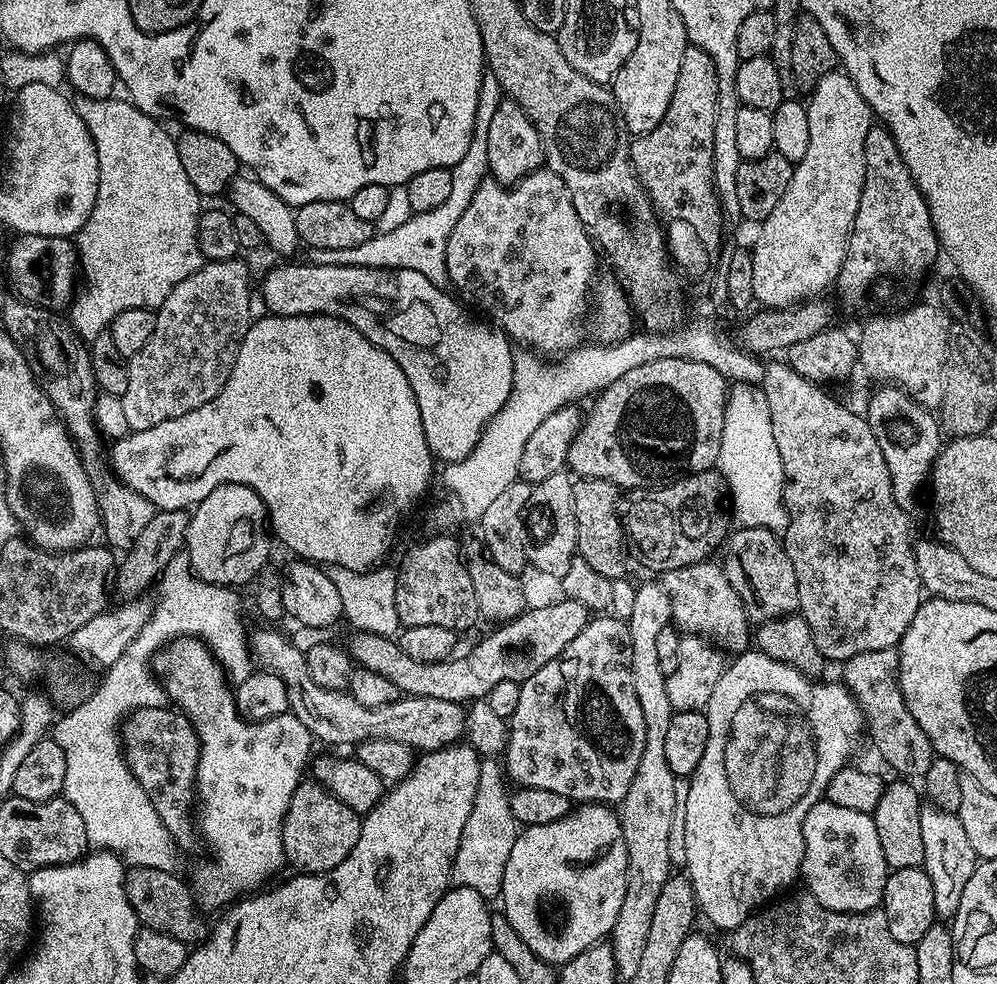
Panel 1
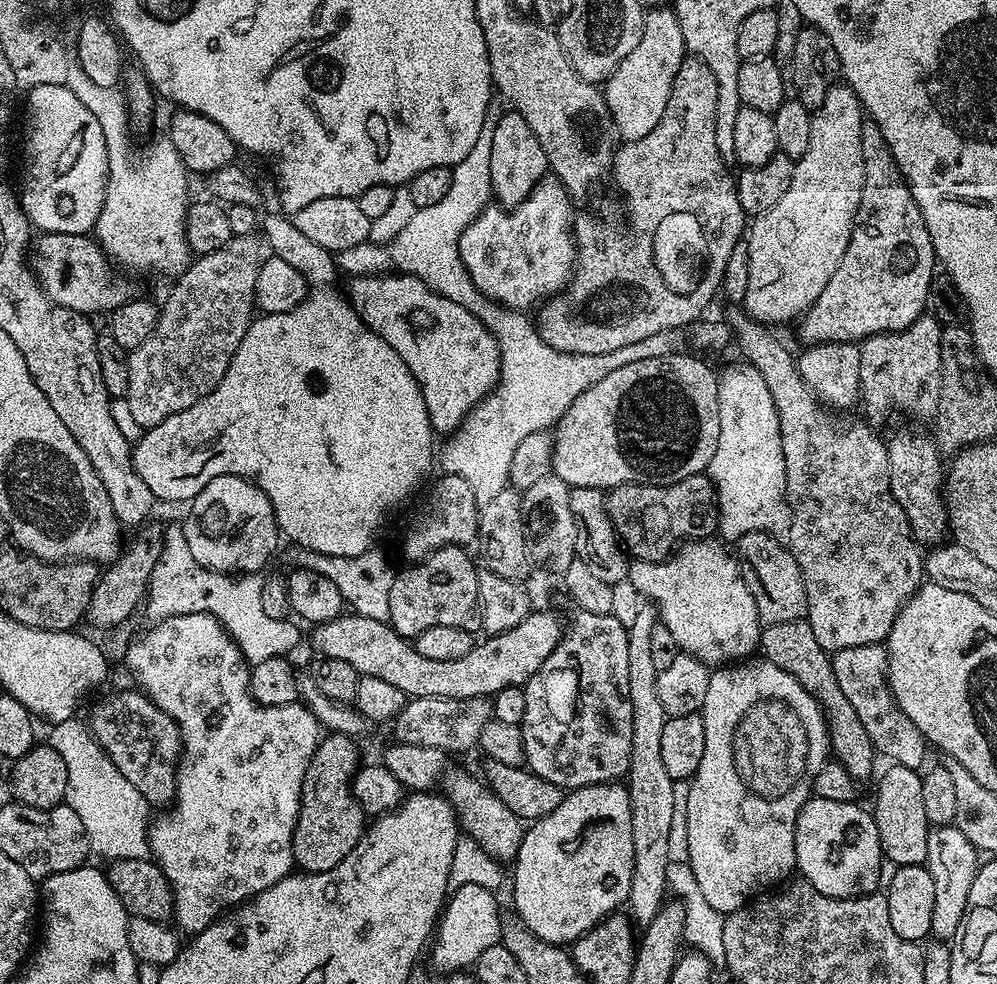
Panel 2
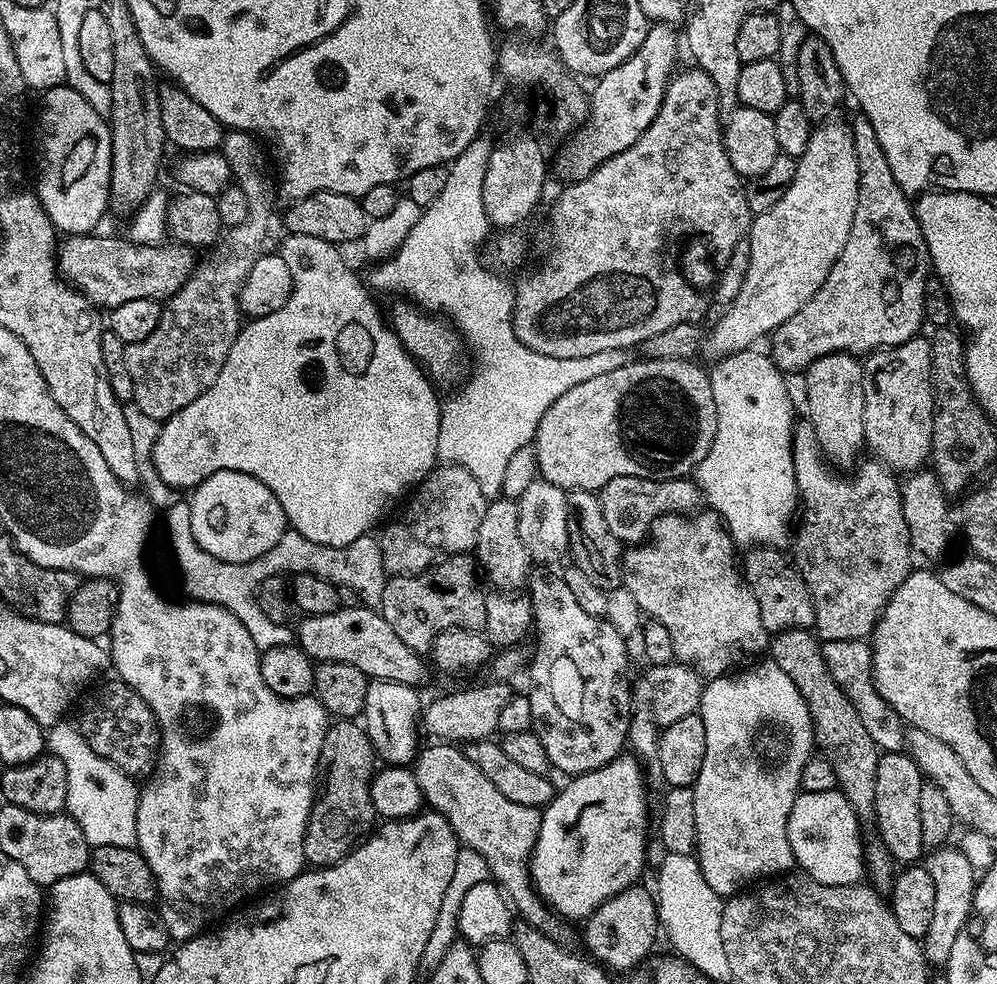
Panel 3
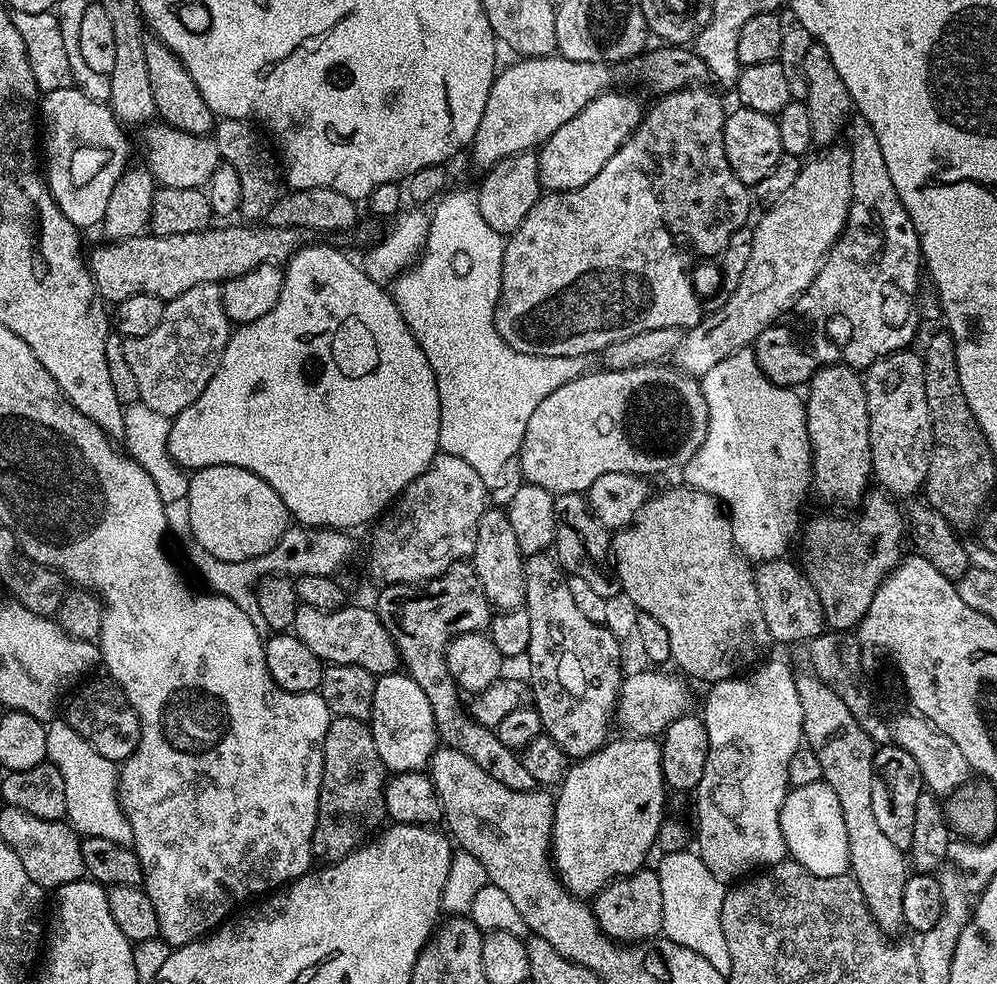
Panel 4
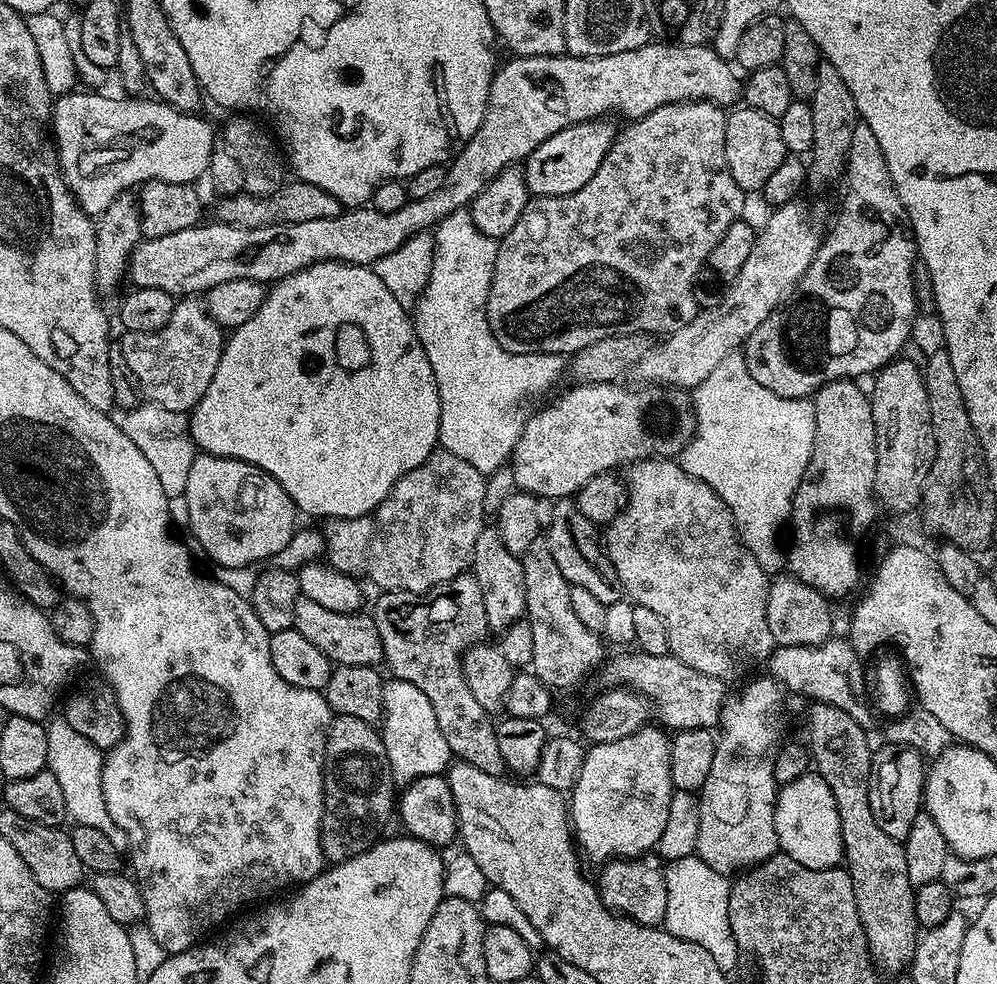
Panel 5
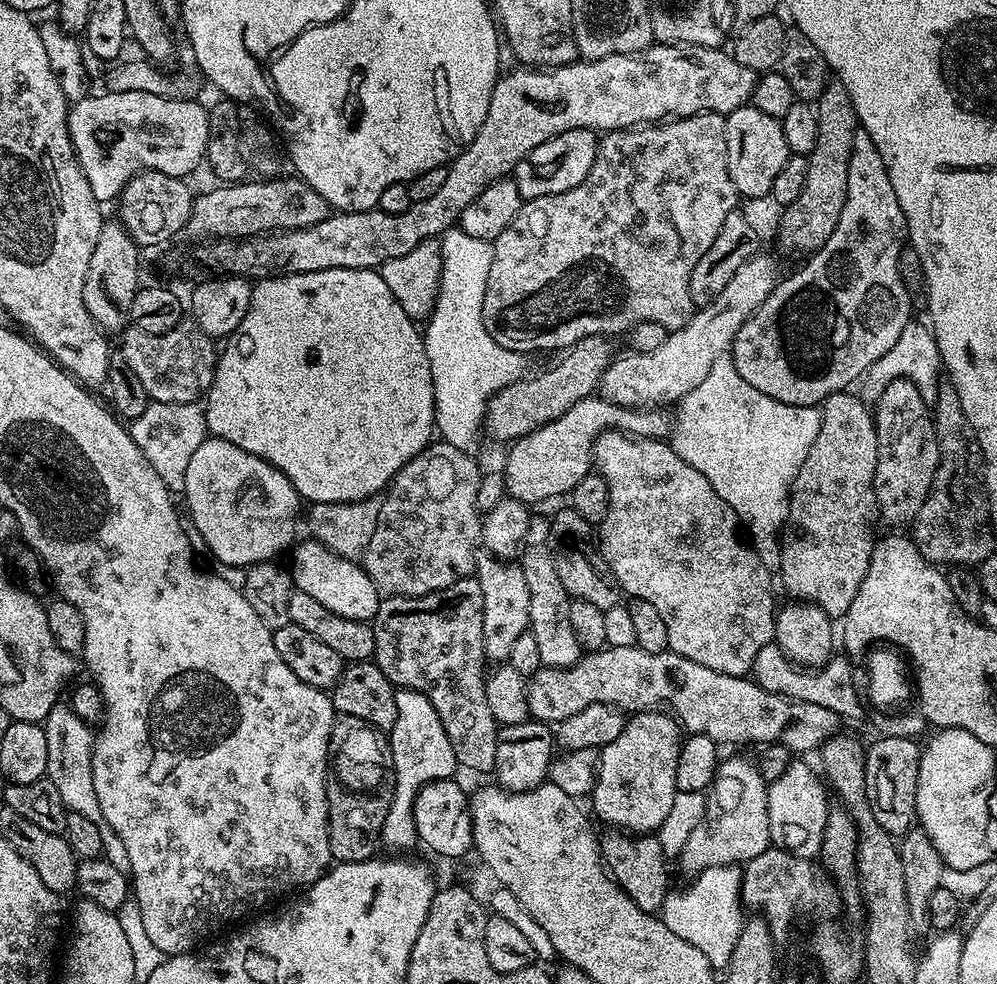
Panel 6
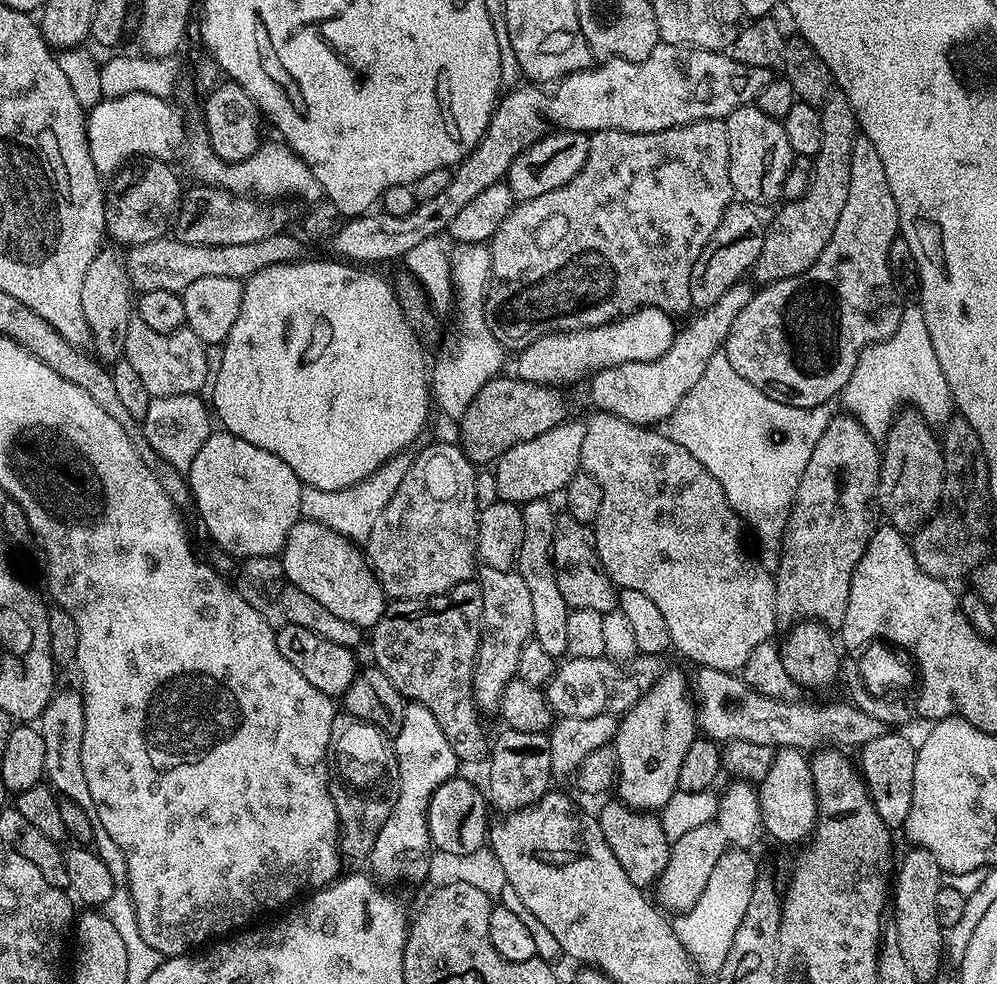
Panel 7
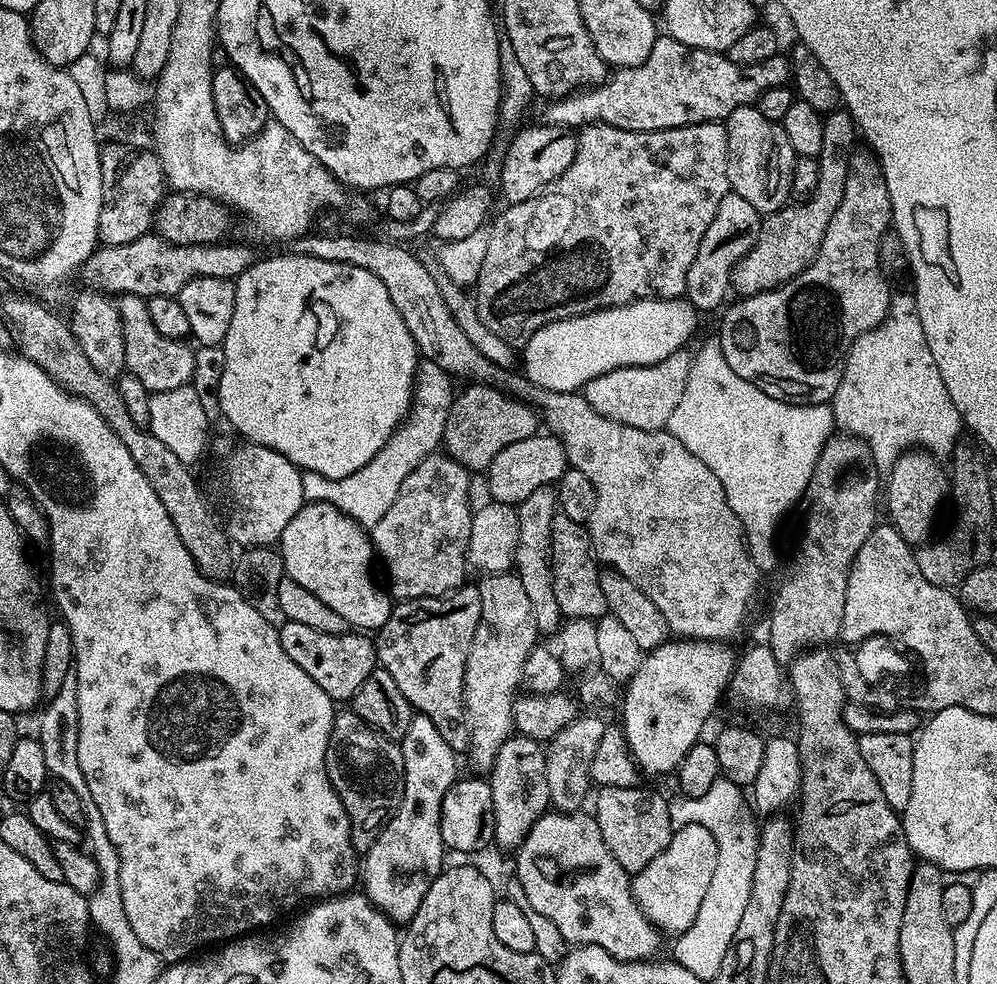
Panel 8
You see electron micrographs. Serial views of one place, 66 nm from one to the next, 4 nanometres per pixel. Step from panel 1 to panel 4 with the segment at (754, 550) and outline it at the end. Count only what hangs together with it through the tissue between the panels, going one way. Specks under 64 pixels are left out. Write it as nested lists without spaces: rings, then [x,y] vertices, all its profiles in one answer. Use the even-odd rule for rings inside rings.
[[[791,559],[771,560],[765,564],[755,565],[756,585],[758,586],[758,602],[762,602],[762,618],[766,618],[766,630],[772,635],[773,641],[780,644],[800,644],[822,635],[826,630],[822,602],[818,602],[818,590],[808,581],[799,563],[791,564]]]

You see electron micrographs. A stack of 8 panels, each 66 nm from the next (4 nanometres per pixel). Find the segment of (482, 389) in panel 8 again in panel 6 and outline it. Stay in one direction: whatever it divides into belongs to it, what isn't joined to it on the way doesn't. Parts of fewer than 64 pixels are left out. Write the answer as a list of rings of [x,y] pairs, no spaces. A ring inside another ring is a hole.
[[[590,335],[574,344],[558,364],[538,376],[525,377],[506,385],[488,400],[485,412],[484,432],[498,441],[514,442],[555,418],[566,414],[574,403],[593,395],[600,385],[602,374],[608,369],[615,357],[613,341],[609,337]]]

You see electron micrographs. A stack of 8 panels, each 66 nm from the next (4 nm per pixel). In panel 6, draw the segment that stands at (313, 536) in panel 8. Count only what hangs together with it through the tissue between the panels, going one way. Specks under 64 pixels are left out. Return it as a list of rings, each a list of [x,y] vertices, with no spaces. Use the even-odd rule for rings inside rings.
[[[301,539],[290,552],[290,557],[292,556],[290,571],[295,591],[310,594],[310,598],[322,602],[326,610],[334,610],[334,614],[342,614],[342,618],[354,618],[365,622],[375,620],[382,593],[368,576],[367,570],[357,561],[347,560],[334,554],[319,540],[307,539],[304,541]]]

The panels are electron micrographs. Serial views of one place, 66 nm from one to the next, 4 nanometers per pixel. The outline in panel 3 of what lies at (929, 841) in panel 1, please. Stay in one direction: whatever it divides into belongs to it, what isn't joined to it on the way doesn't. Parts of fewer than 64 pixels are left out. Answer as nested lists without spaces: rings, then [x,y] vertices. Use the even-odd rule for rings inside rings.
[[[941,846],[931,849],[932,856],[926,861],[926,867],[930,878],[934,878],[934,915],[930,921],[930,930],[922,938],[924,958],[929,965],[947,965],[950,958],[950,950],[954,950],[954,942],[958,934],[962,934],[962,926],[966,926],[969,916],[972,914],[972,903],[978,883],[978,872],[972,868],[958,846]]]

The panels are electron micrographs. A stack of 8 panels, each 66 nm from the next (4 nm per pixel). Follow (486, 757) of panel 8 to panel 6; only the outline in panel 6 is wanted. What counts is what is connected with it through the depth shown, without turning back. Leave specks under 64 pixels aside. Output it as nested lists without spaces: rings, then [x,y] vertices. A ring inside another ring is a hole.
[[[487,550],[476,553],[474,579],[482,586],[482,642],[484,654],[489,661],[507,661],[514,641],[526,631],[530,614],[530,590],[526,587],[526,574],[522,574],[519,563],[500,560]]]

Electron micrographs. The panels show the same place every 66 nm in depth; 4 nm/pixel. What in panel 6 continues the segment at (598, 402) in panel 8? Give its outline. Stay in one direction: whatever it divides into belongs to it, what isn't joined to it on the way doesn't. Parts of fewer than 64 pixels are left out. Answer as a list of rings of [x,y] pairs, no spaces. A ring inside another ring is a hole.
[[[757,254],[752,256],[734,273],[734,278],[726,282],[722,294],[718,294],[709,304],[697,307],[690,322],[678,330],[665,335],[662,346],[649,352],[629,351],[629,356],[617,355],[601,376],[598,395],[623,408],[664,408],[675,405],[694,386],[702,383],[702,378],[710,374],[710,366],[731,349],[738,330],[756,313],[758,306],[770,298],[781,279],[780,264],[772,256]]]

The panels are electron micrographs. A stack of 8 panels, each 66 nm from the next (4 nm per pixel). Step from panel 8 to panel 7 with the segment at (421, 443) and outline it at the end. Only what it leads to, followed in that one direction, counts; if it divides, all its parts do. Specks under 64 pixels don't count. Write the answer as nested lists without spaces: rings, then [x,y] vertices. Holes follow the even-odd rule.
[[[401,454],[389,458],[382,467],[374,470],[362,482],[350,486],[346,490],[318,490],[307,486],[300,490],[300,514],[305,520],[316,520],[322,526],[342,534],[353,544],[360,546],[370,538],[370,530],[374,530],[374,522],[378,522],[378,514],[386,510],[386,502],[394,498],[394,490],[398,490],[402,478],[406,478],[406,470],[411,466],[413,457]]]

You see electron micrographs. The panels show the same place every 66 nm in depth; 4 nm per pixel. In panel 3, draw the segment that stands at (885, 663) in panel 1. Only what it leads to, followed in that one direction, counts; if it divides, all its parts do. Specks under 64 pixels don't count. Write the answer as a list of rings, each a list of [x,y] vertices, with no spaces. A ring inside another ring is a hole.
[[[867,639],[863,640],[826,640],[822,644],[826,666],[834,674],[834,682],[842,686],[846,698],[858,710],[858,718],[862,718],[862,726],[870,733],[870,738],[881,749],[896,750],[902,744],[902,728],[899,723],[888,724],[897,719],[895,710],[878,694],[878,690],[872,681],[872,645]]]

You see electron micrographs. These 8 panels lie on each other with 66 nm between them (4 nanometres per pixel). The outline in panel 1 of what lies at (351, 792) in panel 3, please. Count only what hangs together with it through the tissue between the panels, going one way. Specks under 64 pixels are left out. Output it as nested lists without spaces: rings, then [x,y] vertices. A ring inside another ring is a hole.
[[[311,778],[301,779],[300,785],[290,798],[290,806],[286,810],[286,818],[282,826],[282,846],[284,858],[289,865],[296,867],[300,874],[315,874],[334,870],[354,850],[354,842],[358,842],[361,813],[350,810],[346,802],[334,798]]]

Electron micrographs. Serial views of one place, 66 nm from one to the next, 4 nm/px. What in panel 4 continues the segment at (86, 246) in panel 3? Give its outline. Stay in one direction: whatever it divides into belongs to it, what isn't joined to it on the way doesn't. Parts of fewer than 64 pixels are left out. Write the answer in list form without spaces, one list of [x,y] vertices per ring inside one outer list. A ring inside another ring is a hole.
[[[209,226],[194,234],[154,236],[141,234],[128,240],[104,242],[87,257],[96,289],[108,302],[134,298],[134,294],[154,294],[162,301],[177,300],[199,284],[217,284],[253,272],[263,264],[287,265],[302,246],[301,229],[244,226]]]

